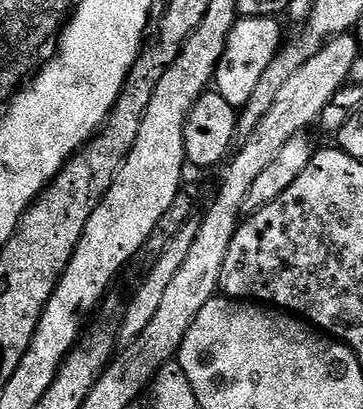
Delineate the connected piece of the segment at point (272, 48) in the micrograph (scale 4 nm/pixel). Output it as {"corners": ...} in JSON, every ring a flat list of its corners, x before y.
{"corners":[[248,16,239,19,228,34,224,54,212,81,213,87,222,95,224,102,228,102,228,106,241,110,252,98,264,70,272,66,272,58,276,58,284,43,282,28,278,23,277,19,268,16]]}

